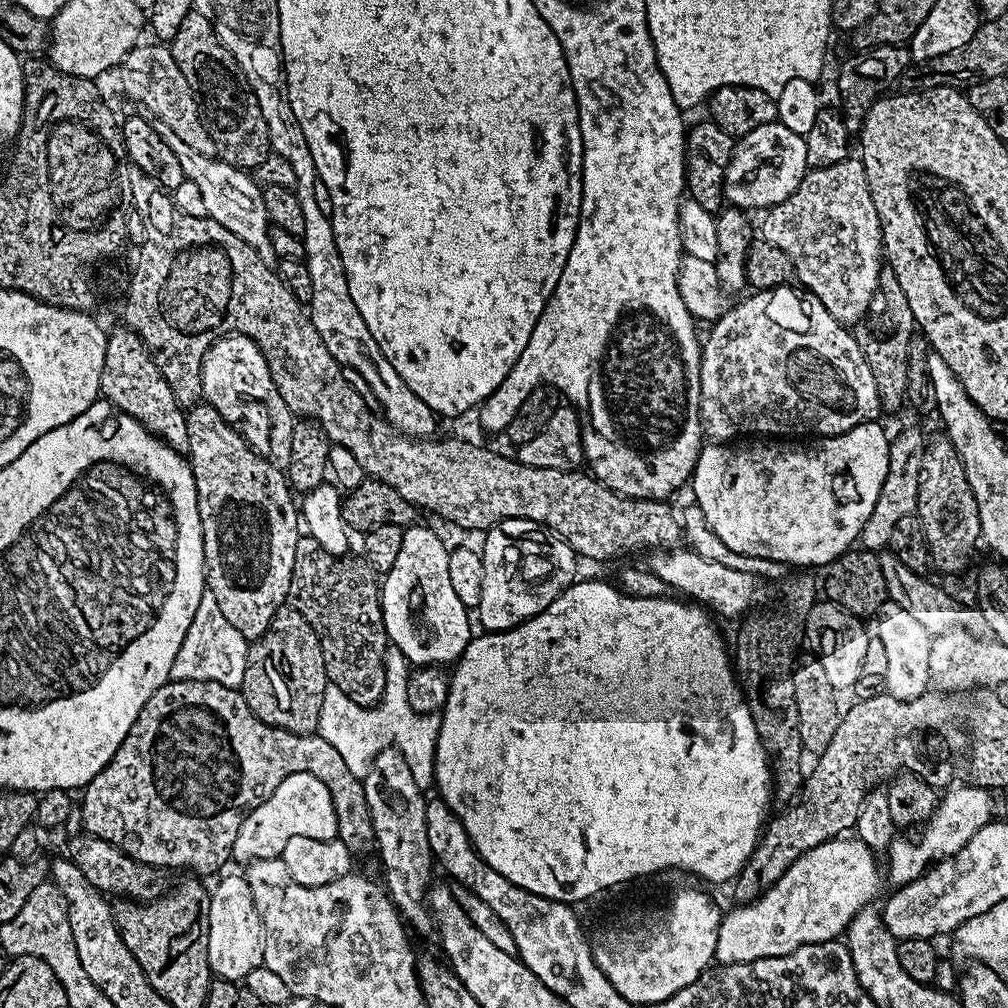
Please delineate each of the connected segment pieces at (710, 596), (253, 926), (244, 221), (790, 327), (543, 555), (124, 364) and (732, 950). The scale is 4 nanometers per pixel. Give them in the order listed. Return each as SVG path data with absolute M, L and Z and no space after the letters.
M688 546L652 550L647 553L646 559L648 559L647 570L658 574L658 578L662 578L662 582L666 582L673 593L691 598L697 605L710 609L717 617L740 618L745 615L746 610L753 607L752 599L756 596L756 584L758 584L758 577L754 574L722 566L721 563L703 557Z
M243 875L223 876L215 881L216 889L213 887L210 892L208 961L219 979L240 982L250 970L264 963L264 925L260 922L260 911L252 901L247 879Z
M156 120L154 127L162 142L166 142L170 150L174 150L174 158L182 162L184 178L194 182L194 186L198 186L198 191L206 201L208 219L226 226L230 234L238 234L238 238L242 238L242 242L246 242L246 246L250 246L264 260L275 261L276 255L270 246L268 233L270 221L263 201L262 189L251 175L245 169L230 166L225 160L216 156L198 154L198 150L190 150L190 146L186 146L186 142L182 142L182 138L178 138L178 134L174 134L170 126L166 126L166 122Z
M785 286L783 288L774 288L771 291L768 290L756 290L751 294L753 296L745 295L743 299L744 301L741 304L738 302L733 303L728 313L720 320L713 323L711 327L709 327L706 332L706 339L703 341L701 350L700 350L700 421L702 422L702 426L704 427L705 437L709 441L712 442L732 442L737 438L748 438L753 434L759 434L764 438L804 438L807 432L813 432L813 437L823 438L825 436L837 436L838 434L842 434L846 430L850 430L854 426L858 426L859 424L866 424L869 422L876 422L881 419L882 409L880 406L880 399L878 398L878 386L874 386L874 374L870 370L870 366L866 362L866 358L862 354L862 350L858 346L858 342L856 341L855 335L845 325L840 324L834 317L830 314L830 310L826 310L826 306L822 306L822 302L817 298L817 296L813 296L811 294L804 294L804 297L800 297L798 293L795 292L795 287Z
M530 520L503 525L506 535L516 535L516 544L488 544L482 548L482 602L478 609L484 632L505 632L537 616L577 579L576 552L559 536L546 534Z
M119 326L107 333L106 358L102 362L100 396L120 412L134 418L147 432L169 444L181 454L188 450L188 421L185 409L174 398L170 382L162 378L158 366L154 366L152 355L146 350L139 334L127 326Z
M837 838L827 840L822 846L814 846L802 858L798 858L770 890L762 893L750 904L740 904L733 912L725 911L718 930L716 960L721 965L754 962L758 958L774 958L798 950L798 946L817 944L837 939L847 929L853 917L861 909L869 907L872 899L880 892L880 868L876 865L877 857L873 855L863 841L857 838Z

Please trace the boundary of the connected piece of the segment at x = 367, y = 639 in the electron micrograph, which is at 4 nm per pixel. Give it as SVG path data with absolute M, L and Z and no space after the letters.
M307 534L301 535L296 553L294 554L294 570L290 578L290 590L287 603L318 634L320 644L324 648L325 657L332 661L339 656L340 659L348 659L348 674L335 679L334 687L342 690L354 701L355 704L372 706L383 697L387 686L387 674L385 672L386 653L390 647L390 641L384 629L384 615L380 609L380 589L377 573L368 567L363 559L348 560L349 558L337 558L314 542L314 538Z

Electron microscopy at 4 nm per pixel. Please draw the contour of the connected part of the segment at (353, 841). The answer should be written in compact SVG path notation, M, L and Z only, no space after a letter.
M169 679L168 683L163 684L158 690L154 690L154 694L146 702L146 706L142 706L138 718L134 718L134 726L130 726L126 738L122 738L122 746L118 746L114 758L110 758L107 766L83 789L84 801L81 804L79 801L78 816L80 812L80 820L84 823L82 825L83 831L110 842L115 848L122 850L127 856L138 862L149 864L161 870L189 868L192 871L189 873L195 874L197 877L205 878L204 876L212 875L215 877L221 871L219 868L232 860L234 838L238 838L238 830L242 826L242 822L258 805L266 802L266 798L270 798L270 794L274 794L274 790L278 790L278 786L286 777L299 772L314 774L314 778L318 778L318 782L322 782L326 786L326 790L330 790L334 802L338 838L344 843L346 850L350 850L353 857L356 858L370 854L372 856L377 851L377 844L374 826L371 825L370 810L367 809L366 794L363 792L364 781L361 777L350 774L350 769L347 768L342 754L338 754L338 750L334 750L334 746L330 746L330 742L326 742L326 738L322 738L318 734L300 736L296 732L287 732L262 722L250 710L250 706L246 706L243 691L227 688L218 682L210 682L209 680Z

